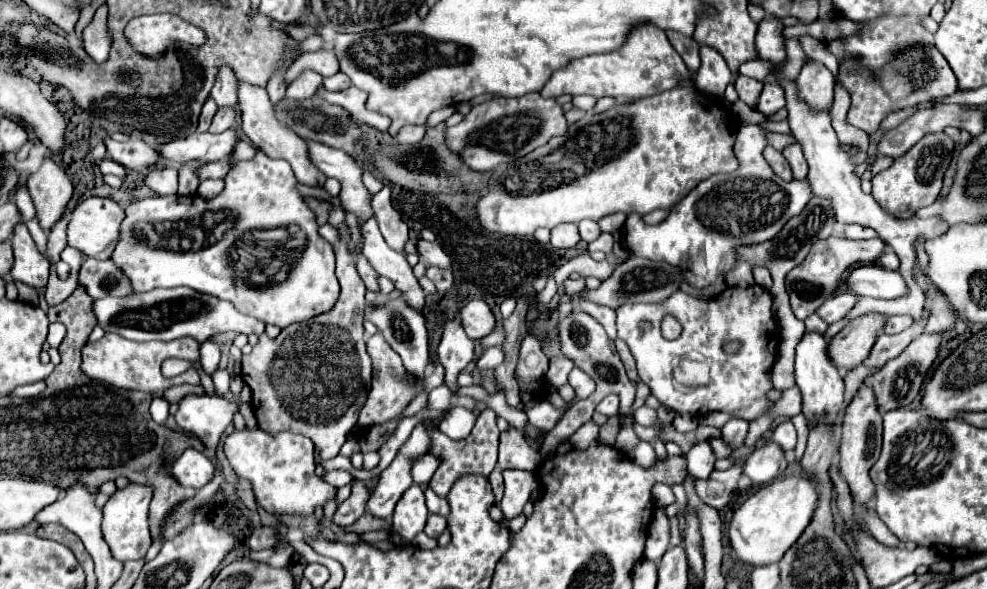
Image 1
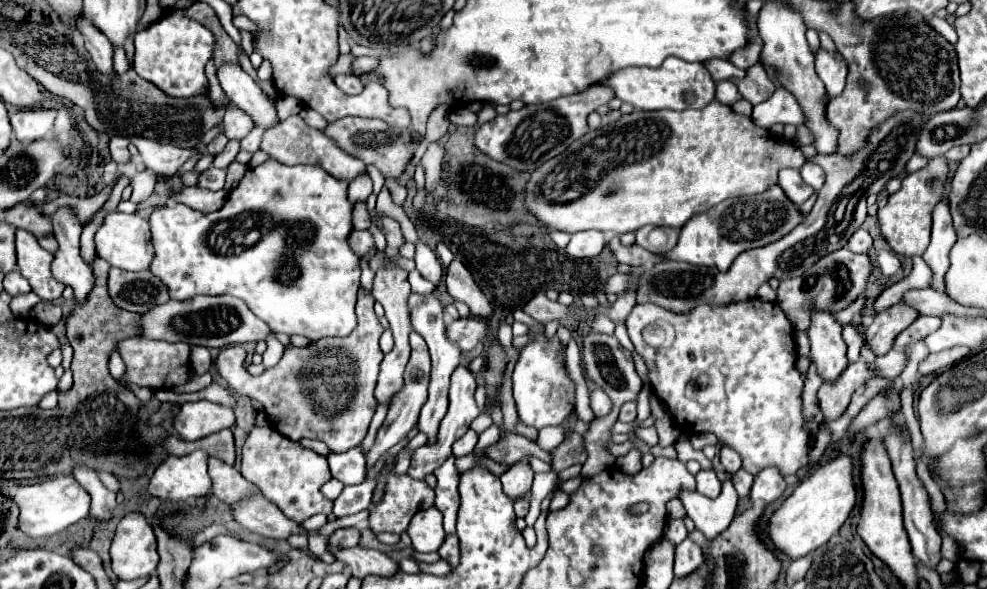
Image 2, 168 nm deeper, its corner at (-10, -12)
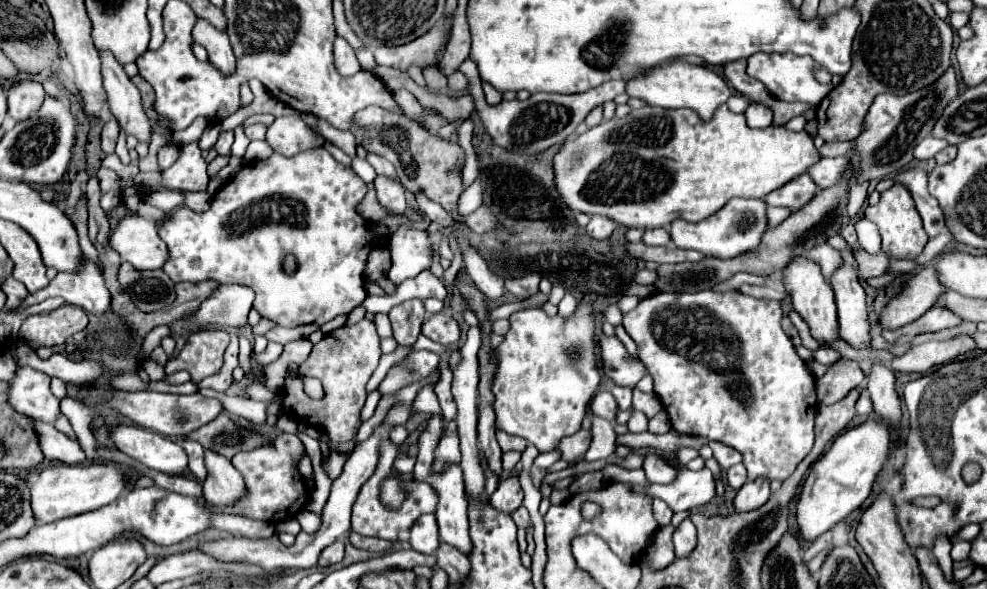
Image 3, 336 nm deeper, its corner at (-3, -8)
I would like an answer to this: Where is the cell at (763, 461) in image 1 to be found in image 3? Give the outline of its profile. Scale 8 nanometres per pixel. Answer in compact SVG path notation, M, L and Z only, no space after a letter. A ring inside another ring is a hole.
M759 477L757 481L747 481L735 495L735 511L751 511L761 507L771 495L769 483L771 481L765 481L765 477Z

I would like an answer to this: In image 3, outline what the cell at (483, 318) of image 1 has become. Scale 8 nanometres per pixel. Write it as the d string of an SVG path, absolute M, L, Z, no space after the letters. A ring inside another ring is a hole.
M441 311L441 313L431 315L423 323L421 333L427 335L429 339L441 343L441 345L451 345L451 343L457 343L459 341L461 329L459 329L459 323L453 319L453 315Z

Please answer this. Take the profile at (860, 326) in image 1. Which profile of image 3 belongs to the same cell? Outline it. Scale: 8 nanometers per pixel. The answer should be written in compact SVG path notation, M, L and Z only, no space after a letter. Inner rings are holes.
M923 269L903 285L899 295L889 299L879 315L881 329L899 329L915 321L937 303L943 291L945 287L939 283L935 269Z

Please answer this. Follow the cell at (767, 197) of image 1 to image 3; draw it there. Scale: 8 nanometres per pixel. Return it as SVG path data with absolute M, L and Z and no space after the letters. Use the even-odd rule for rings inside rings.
M733 199L727 205L723 205L717 213L711 217L699 221L699 223L687 223L687 221L673 221L669 227L671 239L679 249L693 249L709 257L717 259L731 259L745 251L751 251L759 245L763 233L767 229L767 205L763 199Z

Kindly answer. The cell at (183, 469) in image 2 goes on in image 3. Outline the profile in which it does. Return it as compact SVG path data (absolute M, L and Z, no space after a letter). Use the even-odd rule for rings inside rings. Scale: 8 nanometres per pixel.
M133 425L111 427L111 439L119 451L147 465L149 469L177 477L189 471L185 449L163 435Z

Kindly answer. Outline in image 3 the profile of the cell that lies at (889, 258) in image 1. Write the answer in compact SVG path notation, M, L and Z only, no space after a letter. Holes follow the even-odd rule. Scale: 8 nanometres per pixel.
M859 219L855 223L855 227L857 227L857 235L859 235L861 247L867 253L879 253L881 251L881 237L879 237L877 227L871 221L867 221L867 219Z

